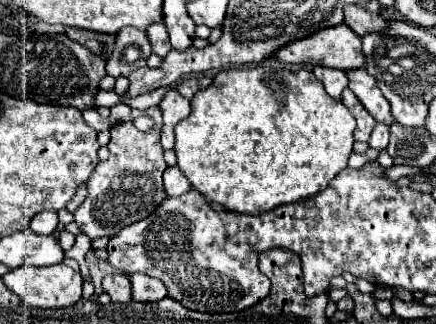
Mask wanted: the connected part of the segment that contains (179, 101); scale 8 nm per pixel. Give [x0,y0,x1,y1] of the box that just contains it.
[160,89,192,149]

